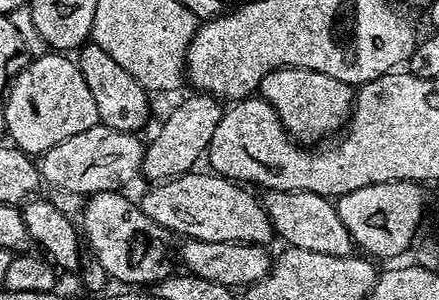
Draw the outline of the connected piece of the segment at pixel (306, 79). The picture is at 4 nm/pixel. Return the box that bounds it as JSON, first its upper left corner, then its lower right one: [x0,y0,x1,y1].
[259,66,355,144]

